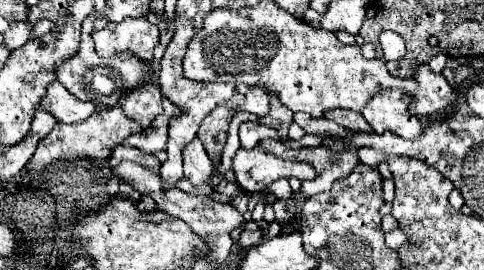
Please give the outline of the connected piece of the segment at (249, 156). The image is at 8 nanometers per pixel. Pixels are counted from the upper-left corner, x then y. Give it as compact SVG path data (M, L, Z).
M240 148L232 158L232 170L236 176L236 184L250 194L266 190L272 182L280 178L312 180L316 176L312 166L304 162L288 162L256 148Z

